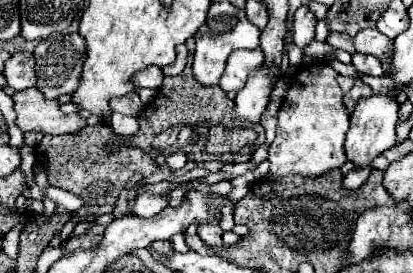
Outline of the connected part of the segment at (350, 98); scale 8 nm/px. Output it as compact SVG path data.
M356 79L356 81L354 81L354 87L352 87L348 93L344 93L344 105L346 105L348 113L354 111L354 105L356 105L358 99L370 97L370 95L372 95L370 85L366 85L362 79Z

